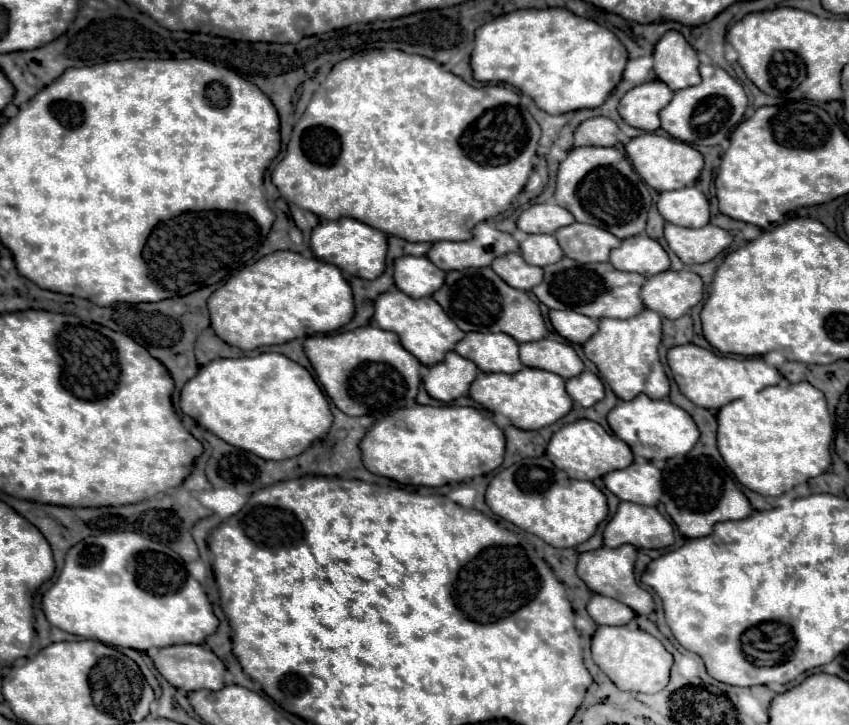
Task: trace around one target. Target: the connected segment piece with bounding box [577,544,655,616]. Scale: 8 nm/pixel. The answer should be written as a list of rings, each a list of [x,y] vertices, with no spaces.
[[[623,544],[619,548],[597,548],[593,552],[583,552],[579,554],[577,560],[577,574],[579,578],[591,588],[591,592],[601,594],[601,596],[609,596],[615,600],[621,600],[623,604],[627,604],[629,608],[633,608],[635,614],[639,616],[649,616],[655,608],[653,598],[647,590],[643,590],[641,586],[637,586],[635,582],[635,574],[633,574],[633,564],[637,558],[637,548],[633,548],[631,544]]]

